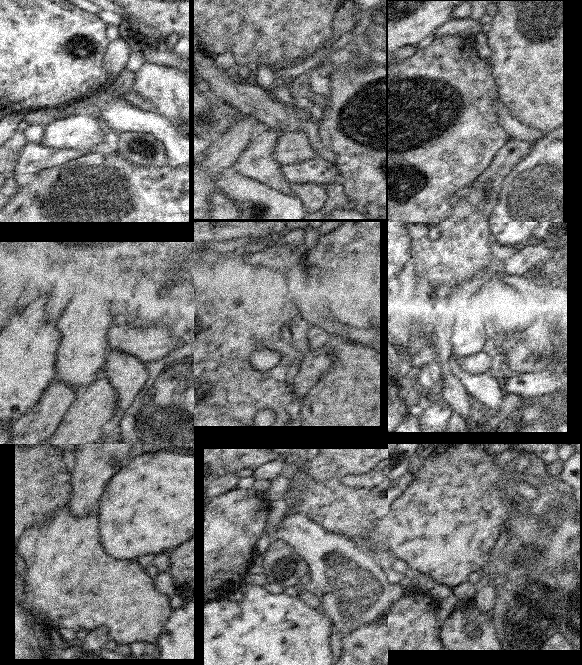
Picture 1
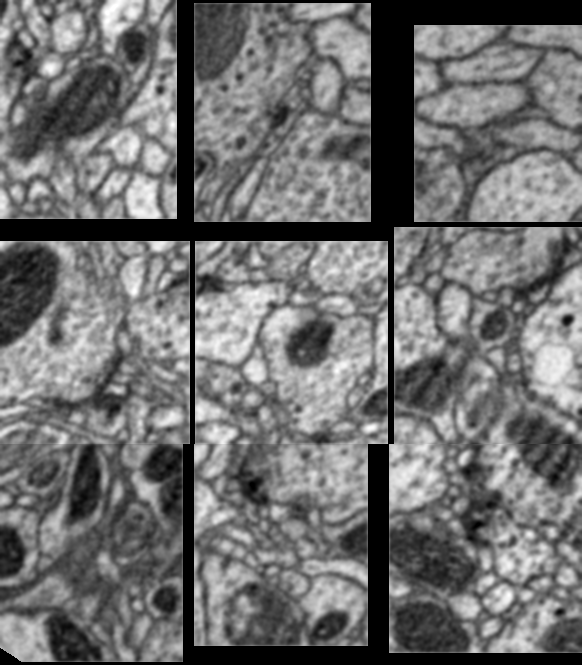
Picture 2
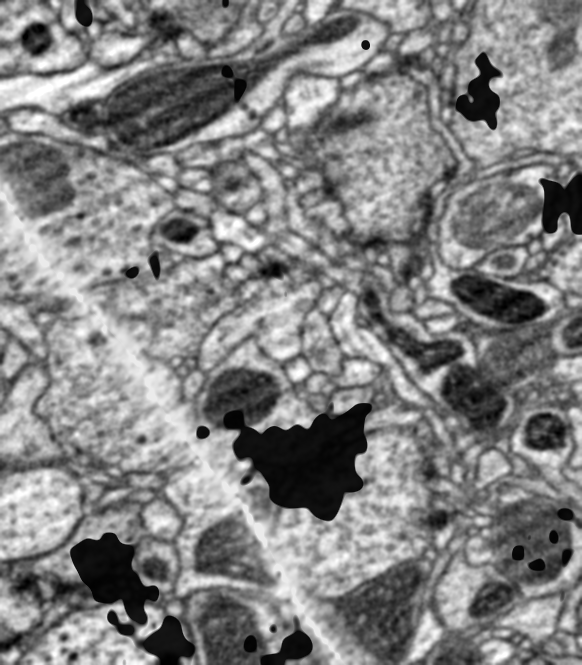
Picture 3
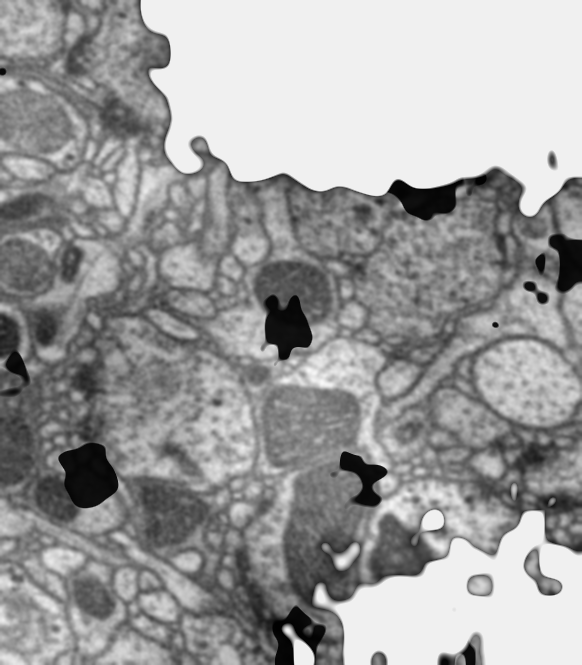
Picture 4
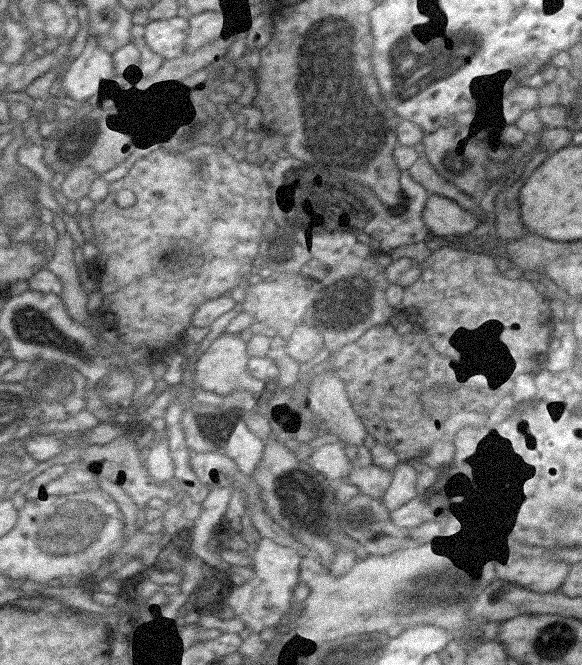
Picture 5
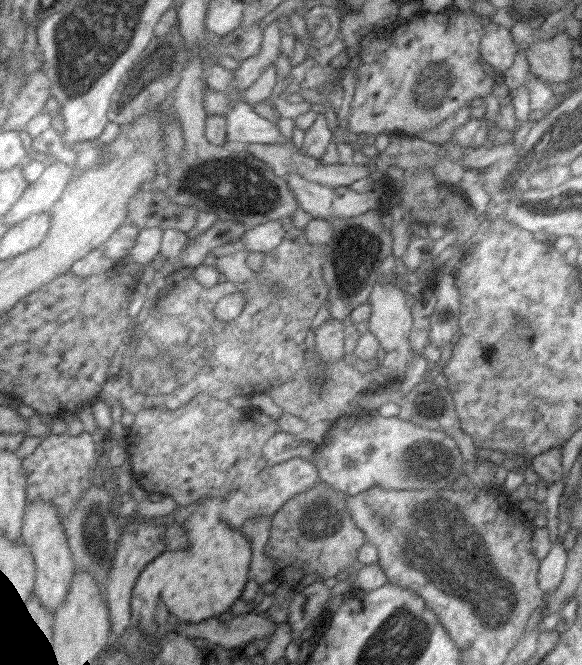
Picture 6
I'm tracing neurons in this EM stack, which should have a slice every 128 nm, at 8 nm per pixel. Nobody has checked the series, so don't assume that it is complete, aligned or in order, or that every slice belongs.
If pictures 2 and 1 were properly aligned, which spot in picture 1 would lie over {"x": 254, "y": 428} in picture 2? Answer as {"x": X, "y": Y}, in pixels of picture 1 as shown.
{"x": 438, "y": 374}

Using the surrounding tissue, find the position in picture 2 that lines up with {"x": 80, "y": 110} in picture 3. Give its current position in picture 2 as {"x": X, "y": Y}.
{"x": 124, "y": 34}

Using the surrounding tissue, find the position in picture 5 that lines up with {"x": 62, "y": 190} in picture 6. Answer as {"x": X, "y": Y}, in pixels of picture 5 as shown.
{"x": 459, "y": 601}

